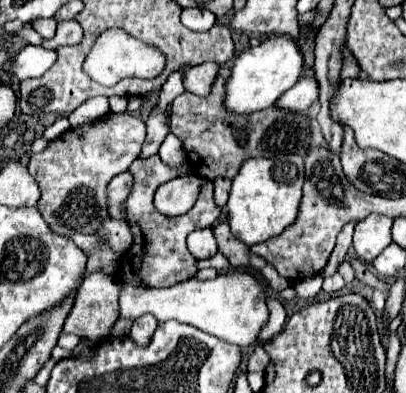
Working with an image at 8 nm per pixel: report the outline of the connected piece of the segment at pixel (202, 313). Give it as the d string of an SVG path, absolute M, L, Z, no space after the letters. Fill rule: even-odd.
M233 271L225 275L217 275L207 281L181 281L167 289L143 289L133 285L121 285L119 295L119 317L135 319L145 313L157 317L157 321L177 319L181 323L193 325L209 335L215 335L227 343L233 343L241 349L251 347L257 339L265 321L269 321L267 297L263 283L249 271Z

